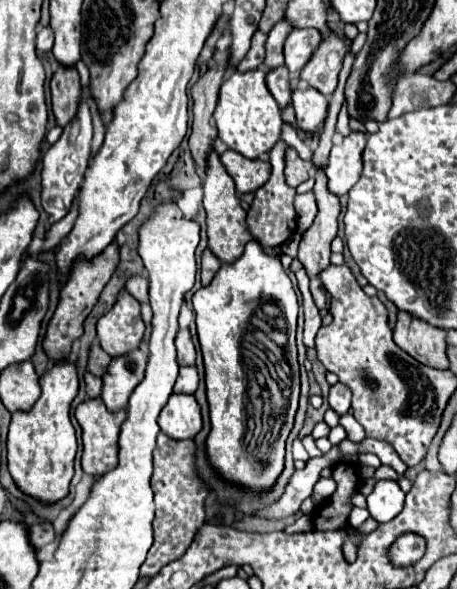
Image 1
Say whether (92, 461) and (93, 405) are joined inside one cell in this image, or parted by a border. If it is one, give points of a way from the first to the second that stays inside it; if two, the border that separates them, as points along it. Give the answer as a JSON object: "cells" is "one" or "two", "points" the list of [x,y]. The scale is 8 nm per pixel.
{"cells":"one","points":[[89,434]]}

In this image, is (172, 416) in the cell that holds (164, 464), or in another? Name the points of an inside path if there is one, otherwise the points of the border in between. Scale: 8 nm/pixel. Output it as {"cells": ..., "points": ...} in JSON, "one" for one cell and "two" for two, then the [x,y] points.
{"cells":"two","points":[[160,432],[164,432],[165,434],[167,434],[167,436],[170,436],[171,438],[177,440],[193,439]]}

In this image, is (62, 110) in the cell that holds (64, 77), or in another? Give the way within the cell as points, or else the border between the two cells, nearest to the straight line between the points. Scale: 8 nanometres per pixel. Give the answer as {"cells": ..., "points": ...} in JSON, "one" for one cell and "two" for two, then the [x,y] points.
{"cells":"one","points":[[64,94]]}

